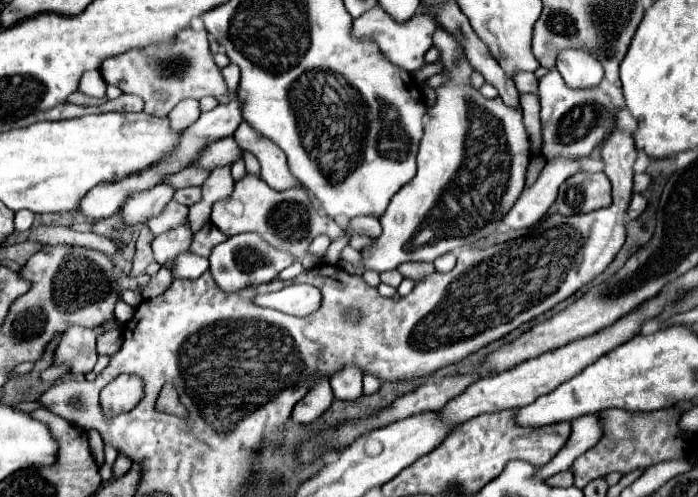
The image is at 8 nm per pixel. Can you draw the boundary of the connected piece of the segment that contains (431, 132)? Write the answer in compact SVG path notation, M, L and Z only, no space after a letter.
M438 28L434 36L434 46L442 52L440 60L450 70L450 82L436 88L438 98L426 114L424 136L418 150L418 172L390 200L386 212L380 218L382 234L378 242L361 252L363 272L375 270L381 273L394 270L402 262L434 262L438 256L466 246L466 242L470 242L482 226L502 220L502 216L510 212L510 208L524 190L526 170L530 164L530 140L522 124L522 110L506 106L502 98L488 100L478 94L478 90L470 88L470 64L466 62L466 56L462 54L454 38L446 34L446 30Z

